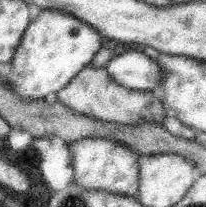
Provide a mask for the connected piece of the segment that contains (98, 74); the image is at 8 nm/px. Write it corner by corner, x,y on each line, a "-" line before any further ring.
103,67
83,68
72,80
56,93
57,101
67,109
93,117
107,123
123,125
139,125
140,123
157,123
163,125
166,116
163,102
151,90
134,90
123,85
117,85

